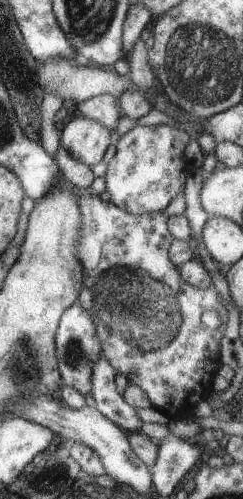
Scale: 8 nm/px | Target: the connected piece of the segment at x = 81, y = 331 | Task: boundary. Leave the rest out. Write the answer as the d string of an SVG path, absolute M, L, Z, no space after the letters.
M75 302L62 314L55 341L60 374L64 384L75 388L84 396L92 395L93 366L102 357L101 342L90 313L80 303Z

